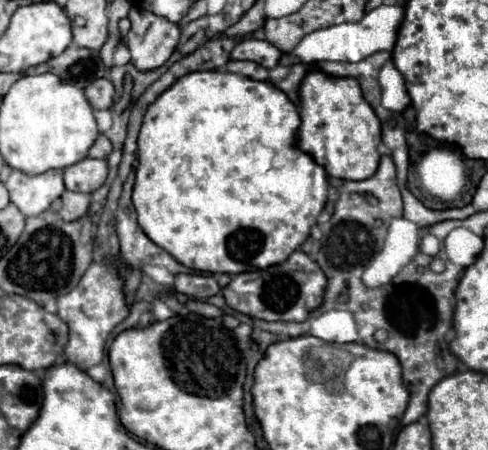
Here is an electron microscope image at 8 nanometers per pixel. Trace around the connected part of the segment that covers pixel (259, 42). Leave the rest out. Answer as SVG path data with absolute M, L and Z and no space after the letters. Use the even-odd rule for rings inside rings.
M242 39L240 43L236 43L236 47L230 53L230 59L246 59L246 61L254 61L266 69L272 69L278 65L282 51L276 49L272 43L264 41L264 39Z

